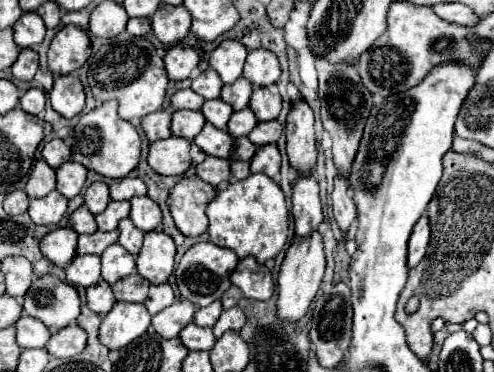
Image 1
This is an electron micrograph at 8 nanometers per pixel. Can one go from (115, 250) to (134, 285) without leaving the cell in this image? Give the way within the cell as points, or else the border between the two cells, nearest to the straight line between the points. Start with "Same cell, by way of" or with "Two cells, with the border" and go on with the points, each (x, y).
Two cells, with the border (111, 286), (114, 285), (114, 283), (117, 283), (119, 280), (122, 280), (124, 277), (130, 276), (136, 270)

